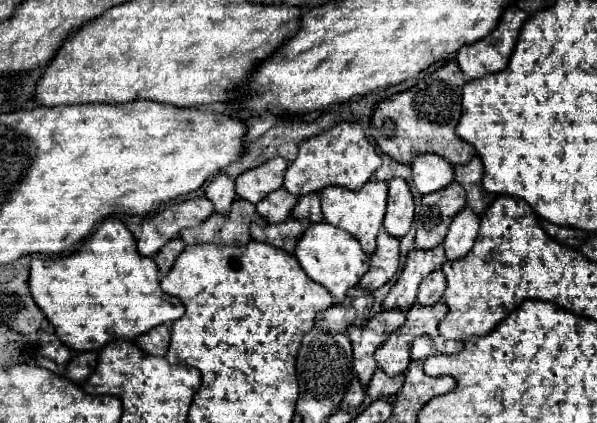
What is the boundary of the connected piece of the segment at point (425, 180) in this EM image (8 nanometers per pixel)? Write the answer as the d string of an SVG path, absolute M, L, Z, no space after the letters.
M424 154L412 162L412 178L420 194L432 194L454 180L454 168L442 156Z

